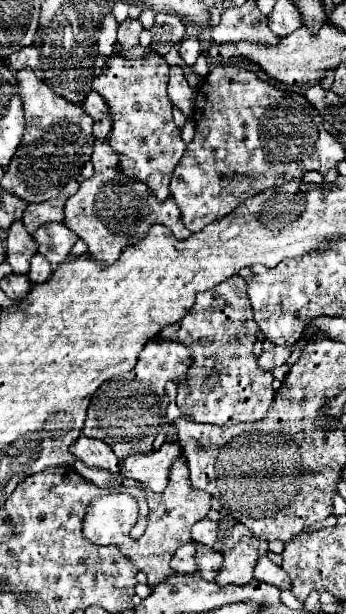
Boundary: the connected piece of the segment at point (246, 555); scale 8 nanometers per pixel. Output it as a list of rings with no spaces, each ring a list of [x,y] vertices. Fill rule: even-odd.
[[[238,523],[234,525],[222,543],[222,533],[218,539],[218,551],[226,557],[226,565],[222,573],[216,577],[220,585],[234,583],[234,585],[246,585],[246,581],[252,581],[252,569],[256,565],[256,557],[266,555],[268,541],[254,537],[254,533]]]

